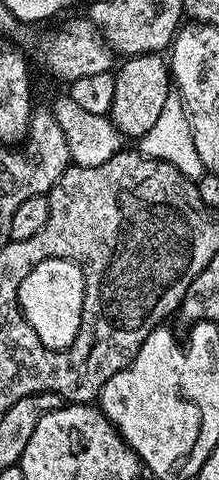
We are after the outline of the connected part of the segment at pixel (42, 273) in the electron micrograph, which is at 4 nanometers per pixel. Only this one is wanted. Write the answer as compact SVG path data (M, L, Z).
M50 257L32 265L19 284L19 310L23 320L37 335L46 349L68 349L77 339L81 327L83 302L85 301L85 279L83 266L76 261Z

